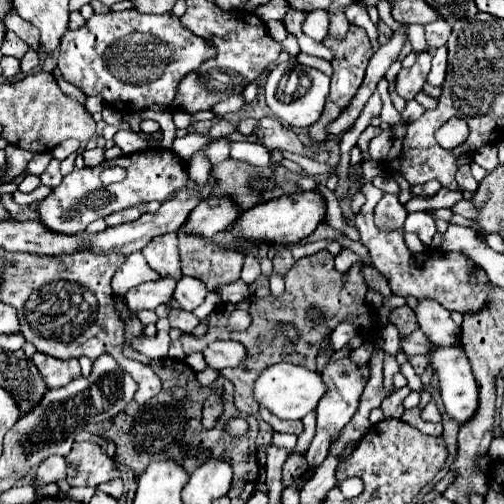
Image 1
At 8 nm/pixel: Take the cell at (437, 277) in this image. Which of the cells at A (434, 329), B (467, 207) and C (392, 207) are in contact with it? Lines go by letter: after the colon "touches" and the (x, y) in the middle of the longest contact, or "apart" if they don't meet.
A: touches (437, 301)
B: apart
C: touches (374, 221)

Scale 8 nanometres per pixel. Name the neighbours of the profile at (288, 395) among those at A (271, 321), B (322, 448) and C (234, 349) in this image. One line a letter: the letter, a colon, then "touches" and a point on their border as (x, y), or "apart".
A: touches (256, 381)
B: touches (325, 394)
C: apart

